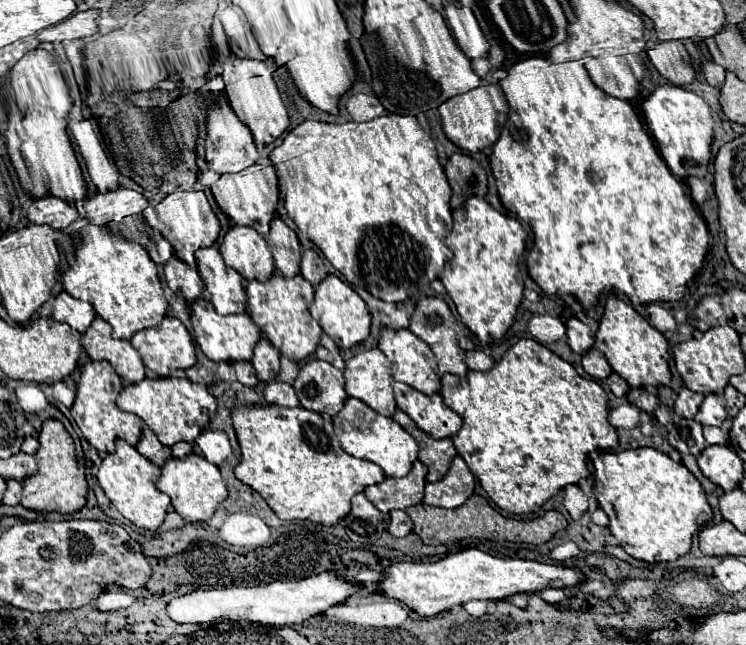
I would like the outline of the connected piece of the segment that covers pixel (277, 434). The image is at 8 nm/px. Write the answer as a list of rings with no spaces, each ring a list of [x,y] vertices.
[[[249,405],[231,409],[233,427],[241,447],[241,461],[235,467],[235,477],[257,491],[279,519],[309,519],[325,527],[335,525],[349,513],[349,503],[355,493],[365,491],[369,485],[377,485],[385,479],[379,465],[347,455],[333,431],[333,423],[325,421],[319,413],[303,407],[277,407],[277,405]]]

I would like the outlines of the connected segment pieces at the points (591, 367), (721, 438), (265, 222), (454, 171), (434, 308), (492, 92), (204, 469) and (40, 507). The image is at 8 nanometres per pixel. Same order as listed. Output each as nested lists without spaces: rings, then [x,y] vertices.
[[[589,349],[583,355],[583,369],[597,381],[605,381],[611,375],[611,367],[599,349]]]
[[[703,427],[703,435],[709,445],[725,445],[727,433],[723,433],[719,427]]]
[[[251,165],[243,171],[234,174],[223,174],[219,180],[211,185],[217,205],[228,217],[231,217],[237,225],[251,227],[259,235],[269,233],[269,223],[275,217],[275,209],[279,203],[279,185],[277,185],[277,173],[275,169],[263,167],[263,165]]]
[[[455,153],[447,165],[445,165],[445,175],[449,179],[449,185],[453,189],[453,195],[459,199],[467,197],[485,197],[487,193],[487,173],[485,169],[471,157],[463,153]]]
[[[425,297],[415,307],[409,331],[413,331],[419,339],[423,339],[431,347],[431,351],[439,363],[439,375],[453,373],[457,377],[463,377],[467,373],[467,365],[463,361],[463,351],[457,343],[457,329],[455,327],[457,327],[457,321],[455,321],[449,305],[441,297]]]
[[[491,83],[491,85],[479,85],[463,95],[451,97],[439,107],[439,113],[443,121],[443,131],[449,137],[449,141],[453,141],[459,149],[467,153],[475,153],[475,151],[483,151],[495,145],[503,129],[503,123],[507,121],[509,105],[501,87]]]
[[[191,453],[185,459],[171,457],[161,467],[161,477],[157,479],[155,487],[171,497],[173,509],[187,523],[205,523],[205,521],[209,521],[213,517],[215,509],[227,499],[227,487],[225,487],[225,481],[223,481],[219,469],[197,453]]]
[[[47,419],[39,433],[39,449],[35,453],[37,473],[23,481],[21,505],[33,511],[57,511],[63,515],[77,513],[87,501],[87,481],[85,471],[81,471],[75,455],[75,445],[71,435],[65,431],[63,423],[57,419]]]

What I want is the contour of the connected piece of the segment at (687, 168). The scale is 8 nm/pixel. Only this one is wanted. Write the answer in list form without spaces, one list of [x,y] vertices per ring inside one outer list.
[[[659,85],[643,103],[643,117],[649,133],[653,135],[661,157],[673,175],[685,177],[705,177],[711,157],[713,141],[713,117],[707,101],[677,85]]]

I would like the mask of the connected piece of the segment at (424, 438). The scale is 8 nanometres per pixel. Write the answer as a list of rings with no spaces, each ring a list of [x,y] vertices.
[[[401,409],[395,411],[393,419],[419,443],[419,461],[429,469],[427,481],[429,483],[441,481],[451,465],[451,459],[457,455],[451,439],[431,439]]]

